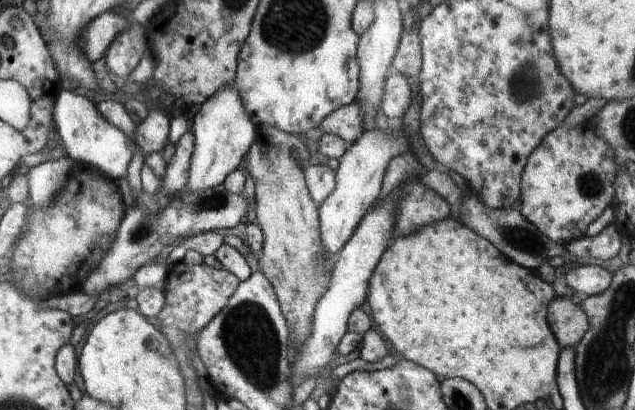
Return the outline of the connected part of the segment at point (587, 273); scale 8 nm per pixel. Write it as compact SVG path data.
M580 265L570 269L566 281L575 293L587 296L597 296L610 287L613 273L598 265Z

